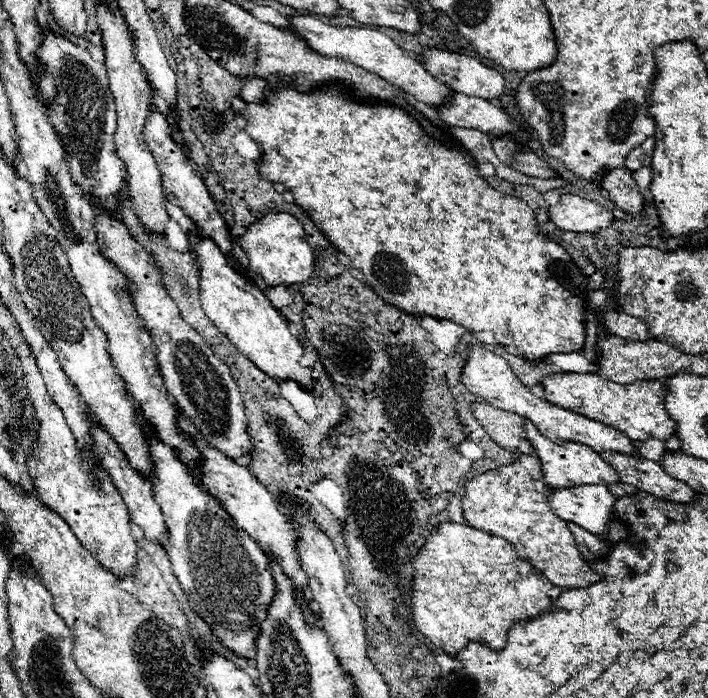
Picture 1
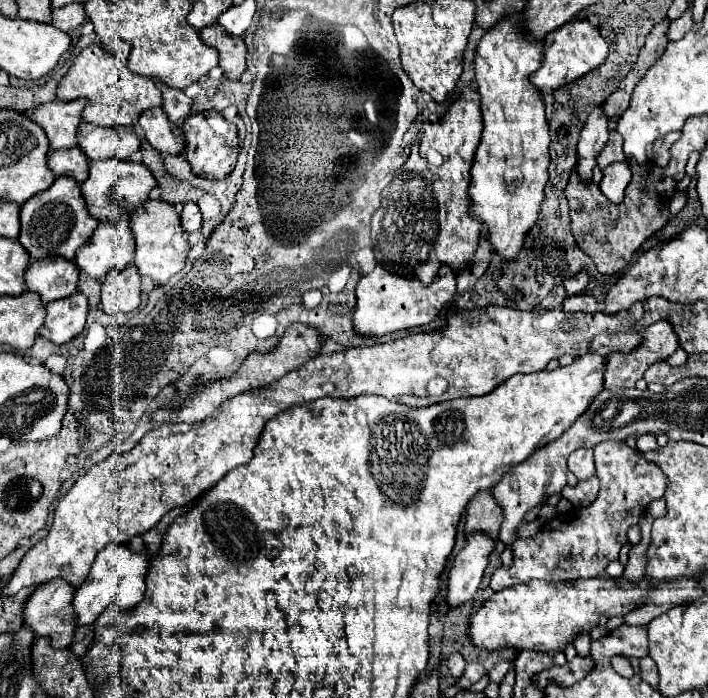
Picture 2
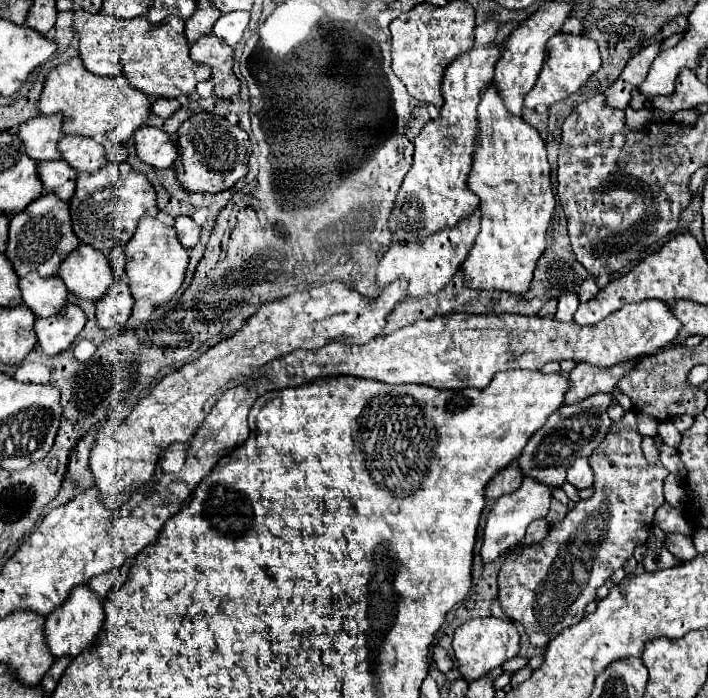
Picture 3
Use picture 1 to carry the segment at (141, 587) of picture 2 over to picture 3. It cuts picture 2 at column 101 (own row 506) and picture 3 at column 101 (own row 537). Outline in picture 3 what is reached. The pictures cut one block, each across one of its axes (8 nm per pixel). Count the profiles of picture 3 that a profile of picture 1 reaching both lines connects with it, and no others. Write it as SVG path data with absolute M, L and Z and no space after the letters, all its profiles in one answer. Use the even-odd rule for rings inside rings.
M76 586L76 590L72 590L72 594L68 594L68 602L64 602L64 606L60 606L60 610L52 610L52 614L48 614L46 618L46 628L44 634L48 638L48 646L50 652L60 658L60 656L76 656L80 654L101 630L104 621L104 610L102 600L94 594L94 590L90 586Z

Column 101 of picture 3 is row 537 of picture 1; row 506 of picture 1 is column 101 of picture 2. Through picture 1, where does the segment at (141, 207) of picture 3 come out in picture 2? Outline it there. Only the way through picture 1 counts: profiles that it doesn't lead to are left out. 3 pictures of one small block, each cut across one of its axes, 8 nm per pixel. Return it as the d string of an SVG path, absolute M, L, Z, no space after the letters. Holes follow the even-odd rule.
M94 160L90 162L90 176L82 184L82 196L86 200L88 214L96 218L98 222L114 222L120 212L132 214L138 206L142 206L148 200L150 190L156 186L156 180L152 172L140 162L128 162L128 160Z

